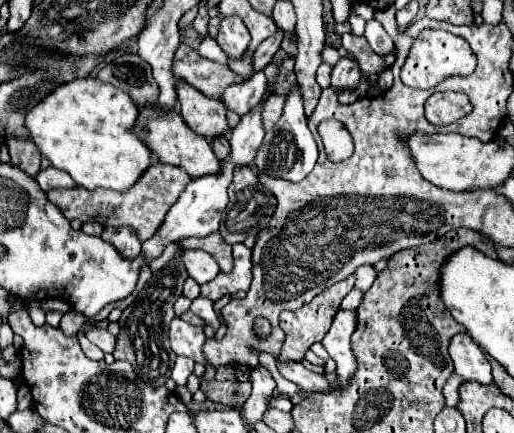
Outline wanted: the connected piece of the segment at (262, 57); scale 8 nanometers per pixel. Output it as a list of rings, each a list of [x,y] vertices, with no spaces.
[[[277,27],[277,33],[267,37],[255,51],[255,57],[253,57],[253,67],[255,71],[263,71],[267,65],[269,65],[269,59],[273,59],[273,55],[279,51],[281,47],[281,41],[283,41],[283,31]]]

